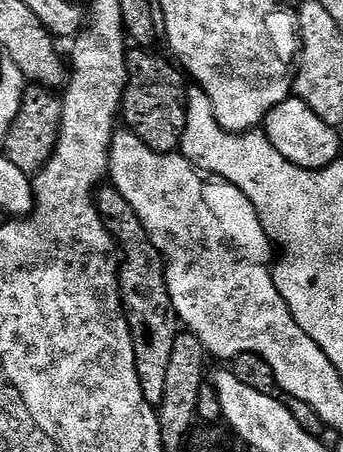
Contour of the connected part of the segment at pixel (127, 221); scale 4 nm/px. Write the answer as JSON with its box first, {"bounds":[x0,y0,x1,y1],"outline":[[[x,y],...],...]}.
{"bounds":[95,184,181,408],"outline":[[[110,184],[104,185],[102,189],[95,195],[95,207],[97,212],[101,216],[101,220],[105,224],[105,228],[111,234],[112,238],[115,239],[115,244],[118,253],[121,255],[119,258],[119,299],[123,301],[123,312],[127,316],[127,323],[131,329],[131,335],[133,336],[133,356],[137,360],[137,376],[141,380],[141,392],[145,392],[145,400],[149,400],[149,404],[158,408],[161,404],[161,396],[165,396],[165,375],[167,369],[169,369],[169,359],[173,352],[173,340],[181,333],[181,323],[175,316],[175,309],[171,303],[171,297],[169,296],[169,288],[167,287],[167,276],[165,273],[165,263],[159,256],[159,250],[151,243],[149,236],[145,232],[145,228],[141,224],[141,220],[137,220],[137,216],[133,212],[133,208],[129,205],[129,200],[125,200],[125,196],[121,196],[121,192],[117,192],[117,188]]]}

